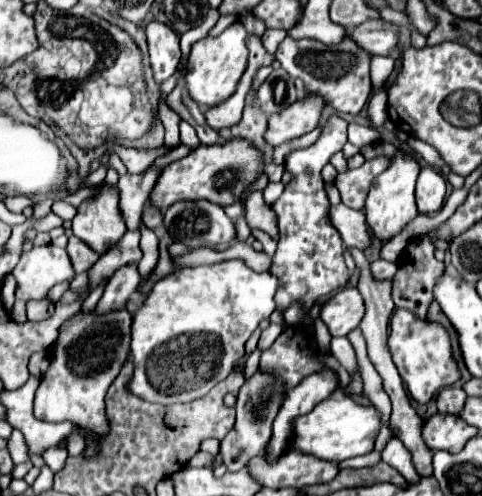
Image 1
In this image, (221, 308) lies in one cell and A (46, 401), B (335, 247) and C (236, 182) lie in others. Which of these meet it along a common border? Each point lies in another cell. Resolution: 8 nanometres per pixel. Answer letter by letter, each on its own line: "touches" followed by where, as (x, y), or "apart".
A: touches (130, 335)
B: touches (277, 287)
C: apart

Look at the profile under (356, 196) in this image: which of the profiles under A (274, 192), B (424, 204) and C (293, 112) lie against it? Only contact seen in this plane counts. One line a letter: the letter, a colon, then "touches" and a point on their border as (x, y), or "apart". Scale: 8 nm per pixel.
A: apart
B: apart
C: apart

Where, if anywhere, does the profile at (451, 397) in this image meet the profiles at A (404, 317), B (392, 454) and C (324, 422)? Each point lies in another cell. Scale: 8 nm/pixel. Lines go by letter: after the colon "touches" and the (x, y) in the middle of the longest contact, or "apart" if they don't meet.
A: touches (443, 388)
B: apart
C: apart

